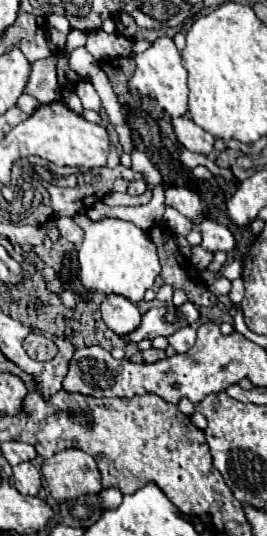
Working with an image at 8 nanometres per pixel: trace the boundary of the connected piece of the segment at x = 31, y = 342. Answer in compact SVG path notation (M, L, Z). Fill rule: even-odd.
M33 332L30 333L23 342L23 347L30 354L30 357L35 357L37 360L47 361L54 358L58 353L56 344L52 339L44 337L44 335ZM52 351L52 353L50 353Z

